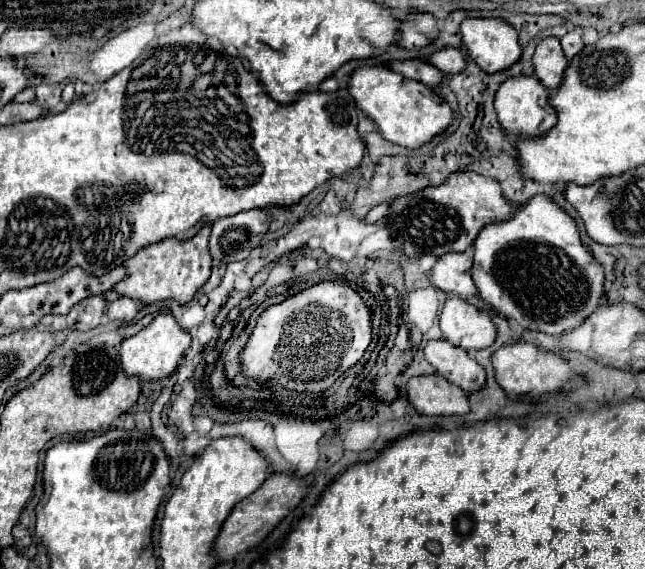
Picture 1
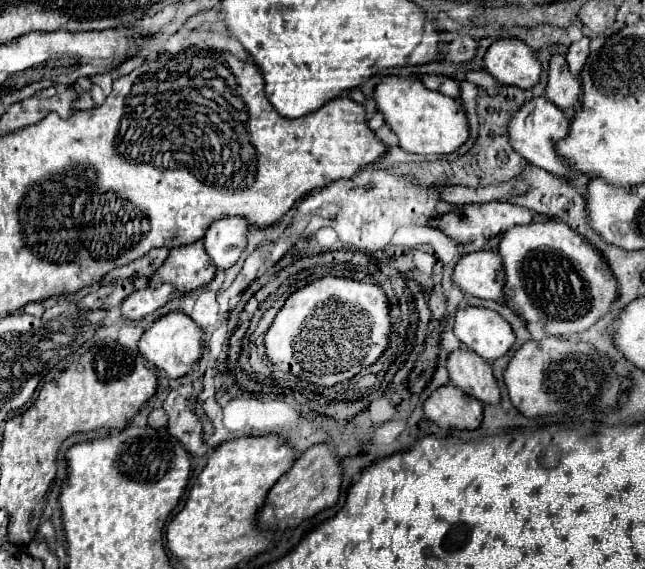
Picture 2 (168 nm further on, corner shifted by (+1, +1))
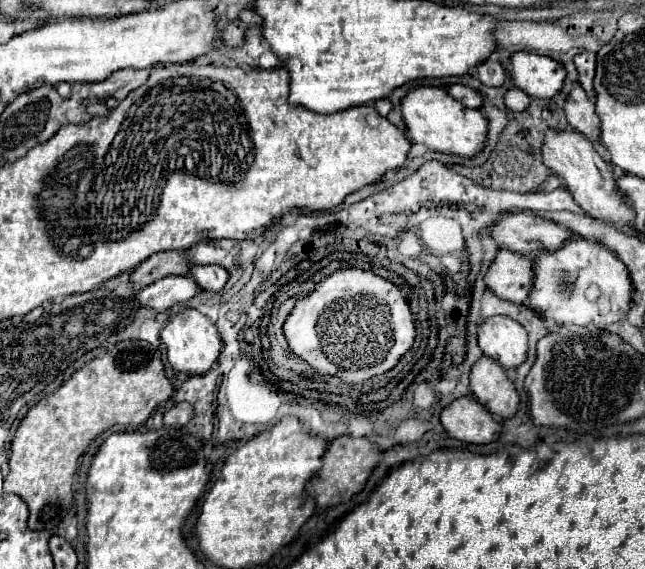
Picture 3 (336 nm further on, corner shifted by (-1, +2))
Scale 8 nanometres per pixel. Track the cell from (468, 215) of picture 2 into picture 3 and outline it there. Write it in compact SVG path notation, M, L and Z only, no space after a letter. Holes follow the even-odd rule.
M520 211L502 217L492 227L492 237L500 249L532 255L538 251L560 249L568 239L574 239L574 233L550 219Z

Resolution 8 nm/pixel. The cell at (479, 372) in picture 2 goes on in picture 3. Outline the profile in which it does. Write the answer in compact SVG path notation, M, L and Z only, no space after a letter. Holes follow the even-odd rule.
M482 357L470 373L470 389L474 397L494 415L508 419L520 409L520 395L498 361Z

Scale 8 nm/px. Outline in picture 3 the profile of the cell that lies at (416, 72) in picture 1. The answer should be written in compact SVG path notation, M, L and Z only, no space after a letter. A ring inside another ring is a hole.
M450 85L448 93L458 99L462 105L466 105L468 109L480 109L482 107L482 95L466 85Z

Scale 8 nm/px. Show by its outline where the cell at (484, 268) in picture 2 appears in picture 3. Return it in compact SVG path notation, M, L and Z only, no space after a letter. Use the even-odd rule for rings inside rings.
M500 249L486 273L488 289L512 303L524 303L534 283L534 265L526 255Z

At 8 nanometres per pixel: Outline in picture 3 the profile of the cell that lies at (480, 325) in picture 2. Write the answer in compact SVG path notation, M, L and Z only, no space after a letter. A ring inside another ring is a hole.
M490 317L478 325L478 345L486 357L496 359L504 369L516 369L528 359L528 333L510 317Z

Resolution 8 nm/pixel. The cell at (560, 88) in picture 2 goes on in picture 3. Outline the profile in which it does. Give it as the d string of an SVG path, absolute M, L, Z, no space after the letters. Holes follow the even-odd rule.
M576 85L572 89L570 99L566 101L566 117L568 117L568 125L582 133L584 137L598 141L600 139L600 121L598 115L594 111L594 103L588 99L588 95L584 93L584 89L580 85Z

